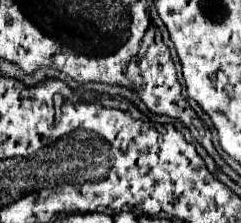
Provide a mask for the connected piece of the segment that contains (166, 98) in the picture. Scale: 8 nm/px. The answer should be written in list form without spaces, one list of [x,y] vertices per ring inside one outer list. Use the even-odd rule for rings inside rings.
[[[159,30],[156,31],[154,44],[146,51],[138,67],[139,70],[140,68],[148,68],[148,70],[150,70],[150,78],[146,78],[146,82],[140,86],[142,100],[144,100],[144,104],[148,106],[150,112],[154,112],[154,114],[164,114],[164,116],[170,116],[170,118],[178,118],[178,120],[182,120],[186,126],[190,126],[190,118],[198,118],[198,114],[196,114],[196,112],[190,108],[190,104],[186,104],[186,100],[182,98],[180,84],[178,84],[176,70],[174,70],[174,62],[168,47],[163,42]]]

